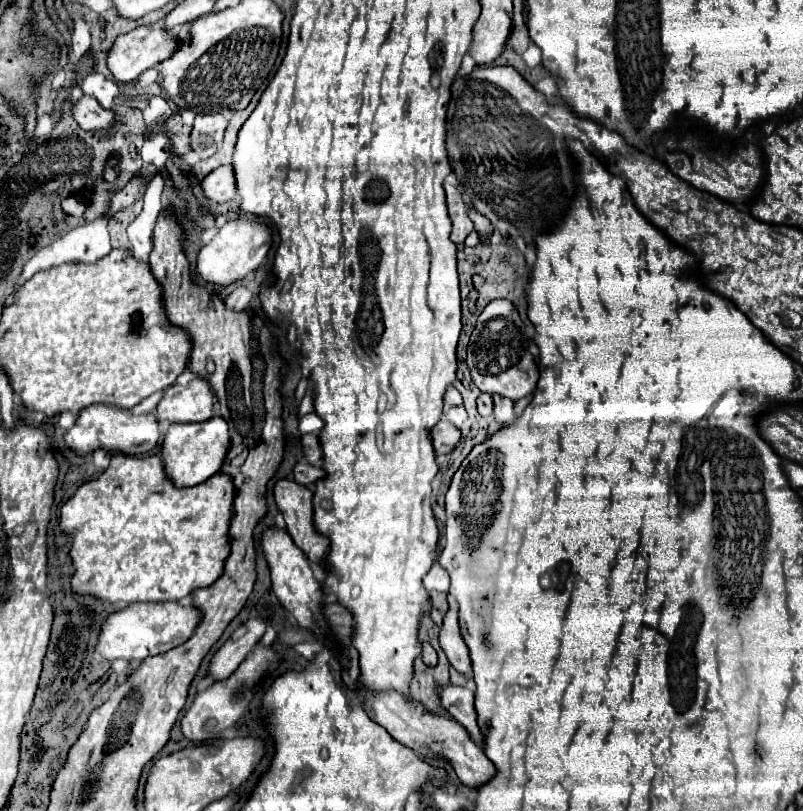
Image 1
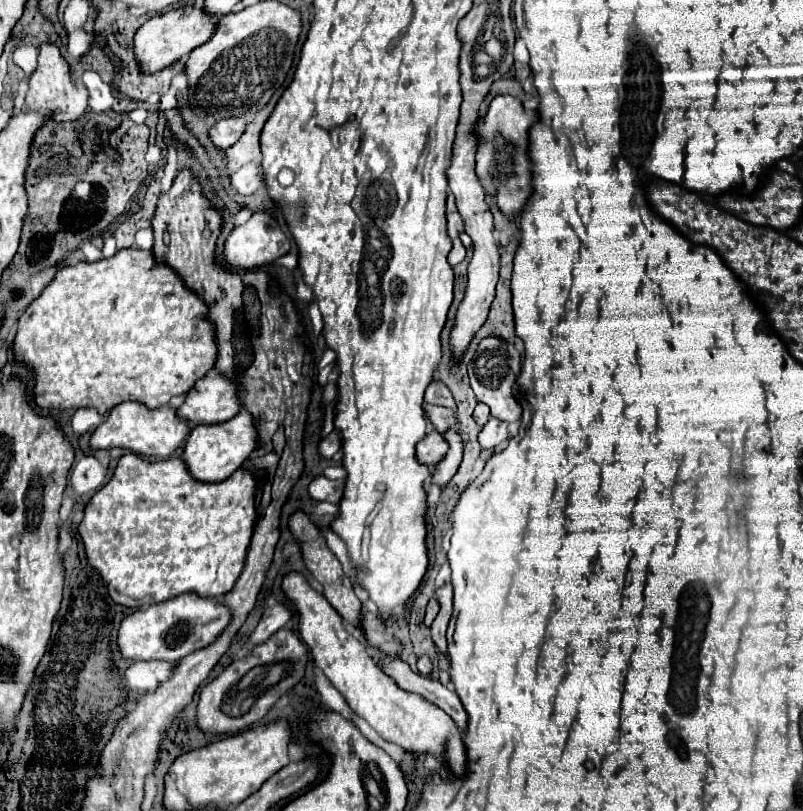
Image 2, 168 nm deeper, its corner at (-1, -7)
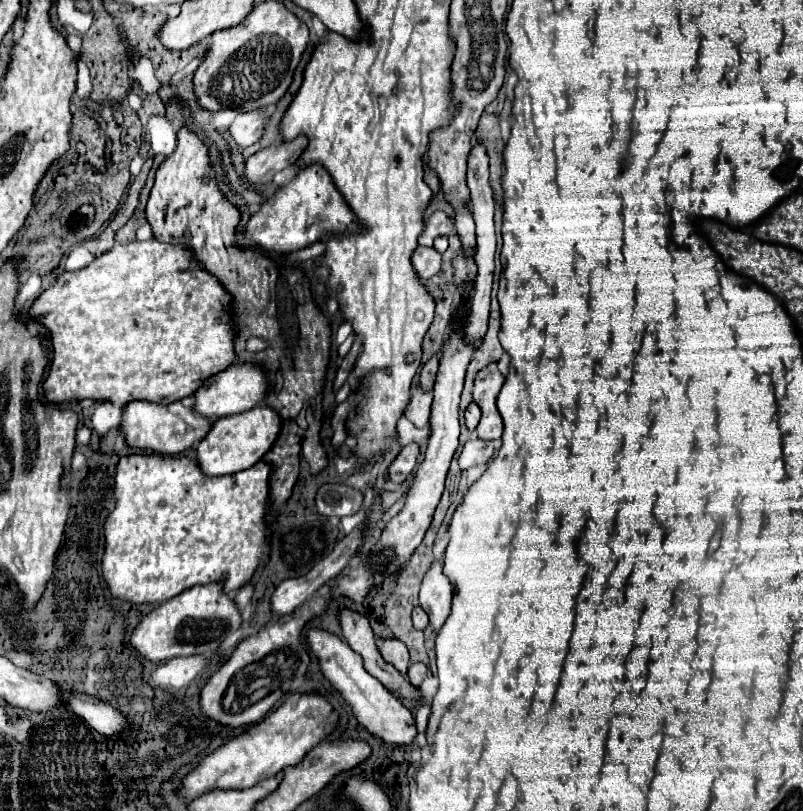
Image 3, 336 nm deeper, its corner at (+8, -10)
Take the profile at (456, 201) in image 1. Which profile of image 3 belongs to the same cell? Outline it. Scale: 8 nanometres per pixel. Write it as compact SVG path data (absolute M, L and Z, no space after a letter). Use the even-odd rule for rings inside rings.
M438 210L426 222L426 228L420 234L420 238L418 238L418 244L420 246L432 246L432 242L434 242L436 236L448 236L450 230L452 230L452 220L444 212Z

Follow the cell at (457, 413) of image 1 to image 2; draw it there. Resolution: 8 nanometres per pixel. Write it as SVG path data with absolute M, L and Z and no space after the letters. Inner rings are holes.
M425 403L425 411L427 411L427 417L433 421L433 425L439 433L445 433L445 429L449 429L451 425L457 423L457 413L453 409L445 409L445 407Z

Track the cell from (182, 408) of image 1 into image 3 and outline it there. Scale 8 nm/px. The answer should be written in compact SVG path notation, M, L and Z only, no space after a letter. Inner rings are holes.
M236 362L234 366L216 374L212 378L212 382L204 384L196 392L194 410L198 414L204 414L206 418L222 418L222 416L246 412L246 410L258 406L266 398L266 392L268 392L266 372L262 368L258 368L258 364L252 364L252 362Z

